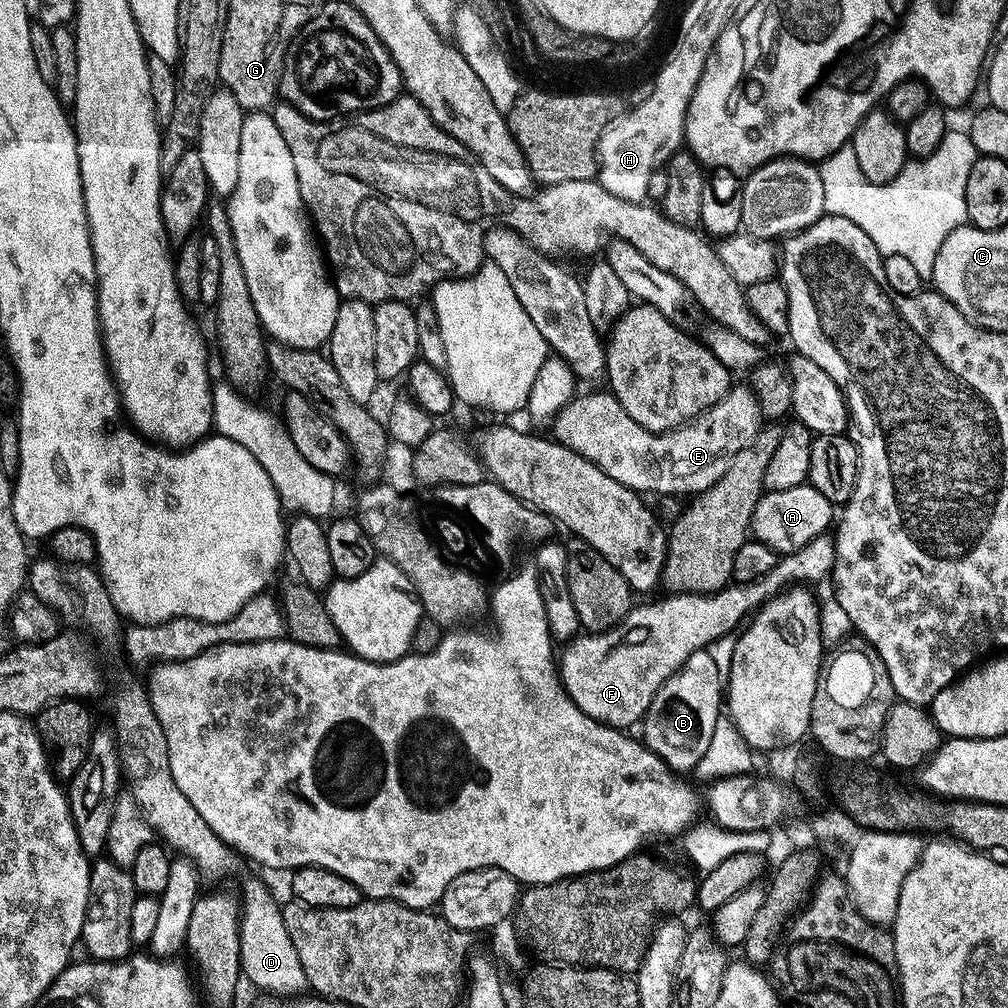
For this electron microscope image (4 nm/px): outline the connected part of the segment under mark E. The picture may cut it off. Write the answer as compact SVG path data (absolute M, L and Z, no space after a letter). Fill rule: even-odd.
M747 383L738 384L729 387L728 392L718 403L710 405L695 420L690 420L687 424L672 429L671 432L651 432L638 426L638 422L634 422L634 418L630 418L630 414L622 410L618 398L608 390L592 392L589 396L577 395L557 413L550 426L556 431L553 433L560 443L594 462L606 474L610 474L610 478L622 482L622 486L632 489L633 492L637 494L657 492L660 496L688 498L714 486L714 482L718 482L718 478L726 474L733 458L746 446L753 444L761 430L760 397Z

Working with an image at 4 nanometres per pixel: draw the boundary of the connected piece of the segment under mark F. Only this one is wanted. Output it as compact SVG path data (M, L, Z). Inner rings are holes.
M825 534L797 552L781 555L774 570L752 584L732 582L718 592L672 594L661 604L635 605L624 619L625 626L638 629L629 640L614 645L611 633L588 632L573 637L563 647L563 652L561 649L558 665L564 691L590 718L609 728L631 729L631 724L639 725L648 715L648 707L658 689L680 669L690 654L707 649L716 639L735 633L760 605L789 585L827 577L835 562L836 541Z

